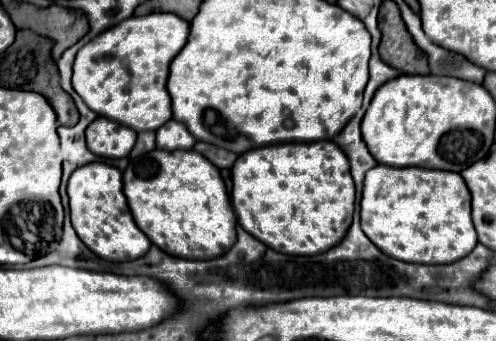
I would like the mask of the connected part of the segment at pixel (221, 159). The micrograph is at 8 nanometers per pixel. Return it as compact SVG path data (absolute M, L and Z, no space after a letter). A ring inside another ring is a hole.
M196 142L194 146L196 152L200 152L202 156L206 156L216 168L232 168L234 160L236 160L236 154L234 152L226 152L224 148L214 148L212 144L206 144L206 142Z

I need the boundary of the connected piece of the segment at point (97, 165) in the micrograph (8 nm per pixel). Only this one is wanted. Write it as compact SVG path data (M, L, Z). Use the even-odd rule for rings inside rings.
M90 162L72 172L68 180L70 196L70 218L80 240L104 260L126 262L136 260L148 252L152 242L136 226L128 210L124 192L122 192L122 172L104 162Z

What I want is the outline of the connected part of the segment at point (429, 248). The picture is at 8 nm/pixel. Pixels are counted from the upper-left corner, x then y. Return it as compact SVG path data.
M378 164L366 174L364 194L360 202L362 230L382 252L394 256L396 260L416 262L416 264L450 264L468 256L478 244L476 230L470 216L470 190L466 182L456 172L428 170L428 168L394 168Z

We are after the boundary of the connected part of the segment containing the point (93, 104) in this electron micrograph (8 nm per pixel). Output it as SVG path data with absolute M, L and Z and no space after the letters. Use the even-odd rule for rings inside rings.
M148 14L148 16L132 16L128 20L122 20L122 24L116 24L114 28L102 32L98 38L90 40L76 56L74 60L74 76L72 86L78 92L78 96L86 102L88 108L94 108L94 112L118 122L126 124L128 128L134 128L136 132L142 132L142 128L154 128L158 130L162 124L166 124L172 118L170 108L170 94L166 90L168 80L168 66L172 58L182 50L182 46L188 40L190 26L176 14Z

